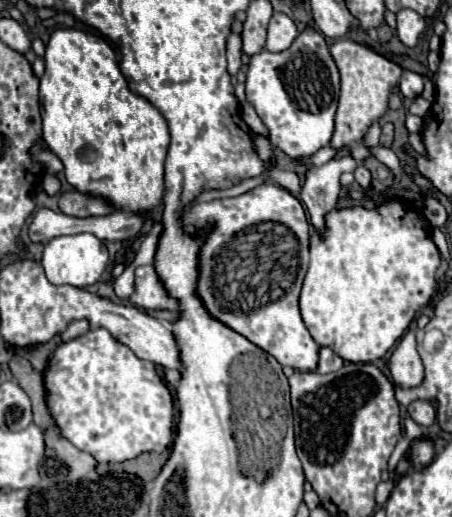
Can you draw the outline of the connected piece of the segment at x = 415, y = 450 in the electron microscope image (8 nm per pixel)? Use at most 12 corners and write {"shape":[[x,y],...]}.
{"shape":[[412,441],[414,465],[428,465],[436,453],[432,441]]}

